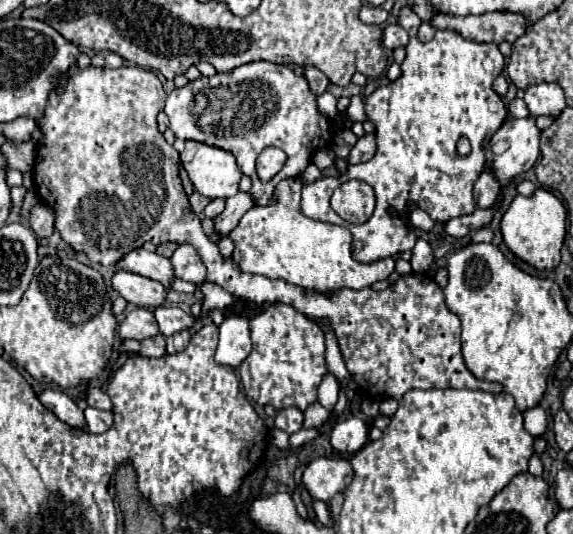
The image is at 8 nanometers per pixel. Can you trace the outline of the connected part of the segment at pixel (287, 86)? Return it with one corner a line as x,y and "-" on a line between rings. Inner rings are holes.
251,62
251,64
239,66
239,68
231,70
231,72
215,74
213,78
201,76
199,80
187,82
183,88
175,88
167,96
163,112
169,116
169,126
171,126
171,130
175,132
177,138
181,138
181,140
197,140
197,142
205,142
209,146
217,146
217,148
233,152
241,172
247,174
253,180
251,194
253,194
255,204
261,204
261,206
265,206
265,204
269,204
273,200
273,190
275,190
279,180
299,176
307,168
307,164
311,162
311,158
317,152
317,148
329,144
331,138
333,138
333,126
331,126
329,118
319,114
317,96
309,90
307,80
303,76
297,76
289,66
273,64
273,62
-
267,146
281,148
287,154
287,164
273,176
273,180
263,182
253,172
255,172
257,156

